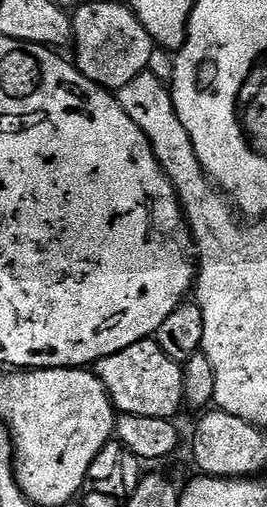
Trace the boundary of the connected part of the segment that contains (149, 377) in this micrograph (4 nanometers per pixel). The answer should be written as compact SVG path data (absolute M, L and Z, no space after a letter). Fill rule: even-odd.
M155 339L139 341L126 347L126 351L106 355L96 362L94 372L102 387L106 387L117 414L129 413L150 415L154 419L172 419L180 408L185 408L184 370L181 362L170 359L170 355L166 355L166 351L158 347Z

